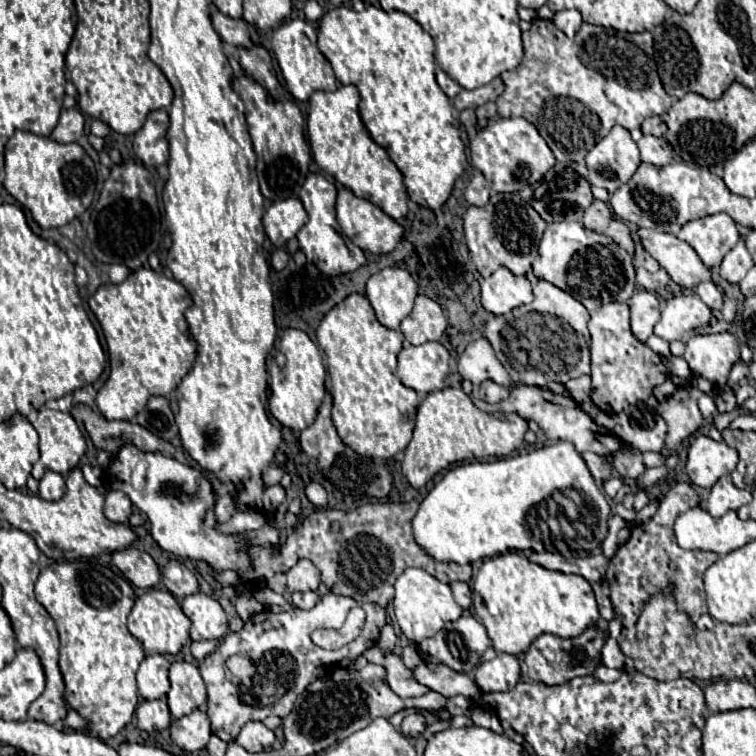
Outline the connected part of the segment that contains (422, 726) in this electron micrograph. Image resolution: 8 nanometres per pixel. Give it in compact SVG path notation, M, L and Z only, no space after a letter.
M414 713L414 715L404 717L402 735L404 737L418 737L418 735L422 735L426 731L426 727L428 727L428 719L422 713Z

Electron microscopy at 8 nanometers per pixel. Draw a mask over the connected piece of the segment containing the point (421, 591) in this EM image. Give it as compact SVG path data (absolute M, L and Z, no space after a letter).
M406 569L396 579L394 589L396 589L396 595L394 595L392 603L394 603L396 621L402 629L402 633L414 643L420 643L422 639L434 637L444 627L444 623L456 621L462 615L462 607L456 605L450 585L438 581L436 577L432 577L424 569Z

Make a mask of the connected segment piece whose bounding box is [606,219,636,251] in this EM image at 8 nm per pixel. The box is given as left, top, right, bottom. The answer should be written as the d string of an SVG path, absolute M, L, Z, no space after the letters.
M612 221L610 223L610 227L606 229L606 235L608 237L612 237L618 245L622 245L626 251L632 251L634 249L634 239L632 239L632 235L630 235L630 229L624 225L624 223L620 223L620 221Z

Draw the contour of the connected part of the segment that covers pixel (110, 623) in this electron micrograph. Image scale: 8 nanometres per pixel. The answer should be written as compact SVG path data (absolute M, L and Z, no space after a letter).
M64 561L48 565L44 573L40 573L34 591L38 603L42 603L54 619L60 635L60 671L64 677L64 699L70 703L74 711L78 711L80 717L86 719L88 733L92 737L102 741L116 737L118 731L126 723L130 723L136 711L138 687L134 675L140 661L146 657L142 643L136 637L132 637L132 633L126 627L126 617L136 599L132 585L122 575L114 573L108 565L88 561Z

